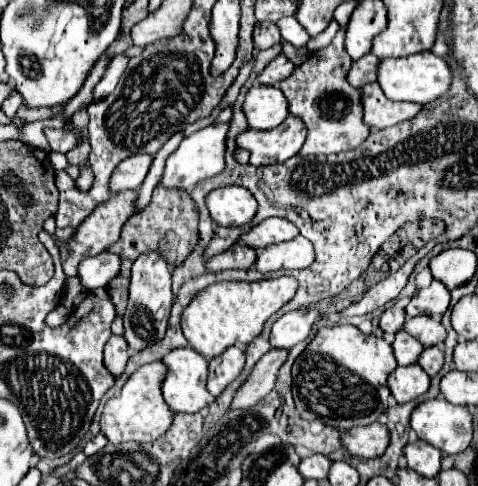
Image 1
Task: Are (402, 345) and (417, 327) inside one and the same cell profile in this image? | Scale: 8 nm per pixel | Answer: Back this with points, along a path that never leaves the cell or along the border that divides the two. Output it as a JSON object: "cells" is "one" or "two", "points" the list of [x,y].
{"cells":"two","points":[[402,329],[421,342],[424,347]]}

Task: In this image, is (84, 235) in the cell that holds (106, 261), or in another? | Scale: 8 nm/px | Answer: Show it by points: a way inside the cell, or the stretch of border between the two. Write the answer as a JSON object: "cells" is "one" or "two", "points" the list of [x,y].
{"cells":"two","points":[[78,276],[79,264],[85,258],[97,256],[97,254],[101,254],[101,252],[109,251]]}

